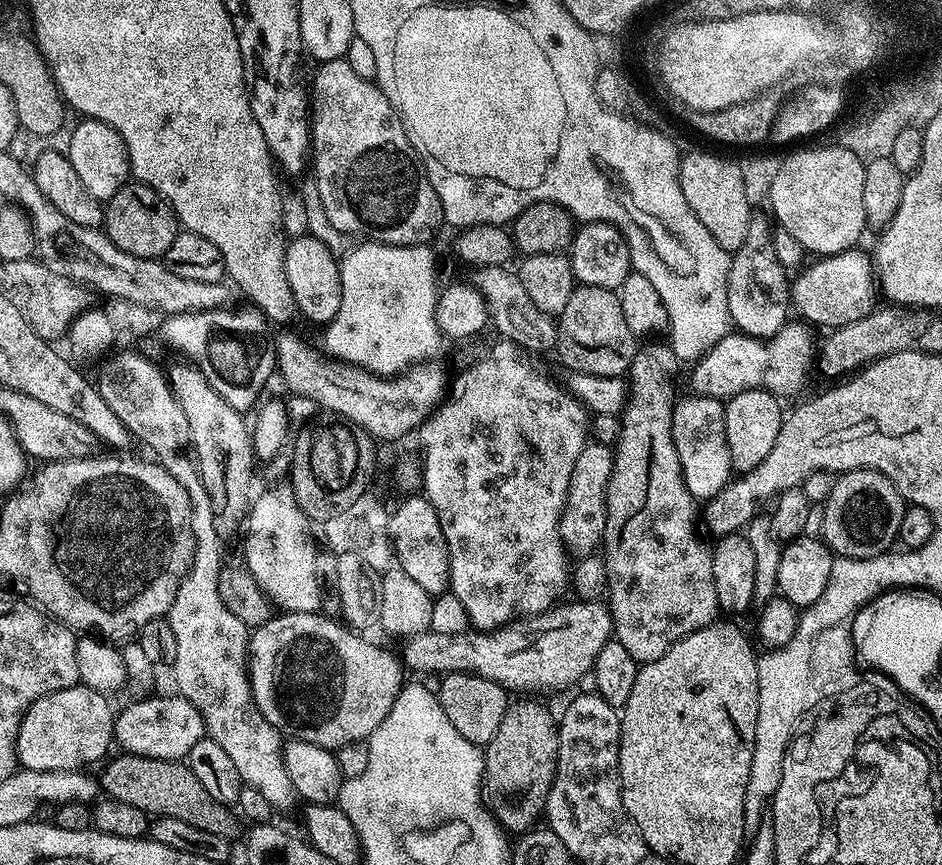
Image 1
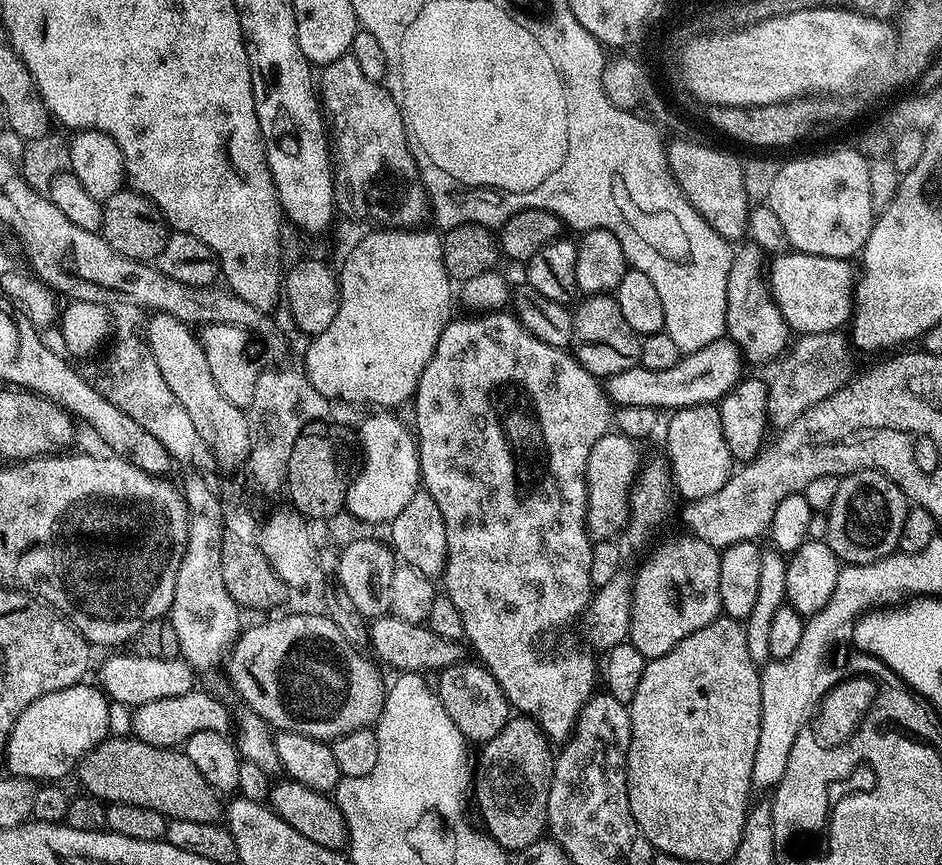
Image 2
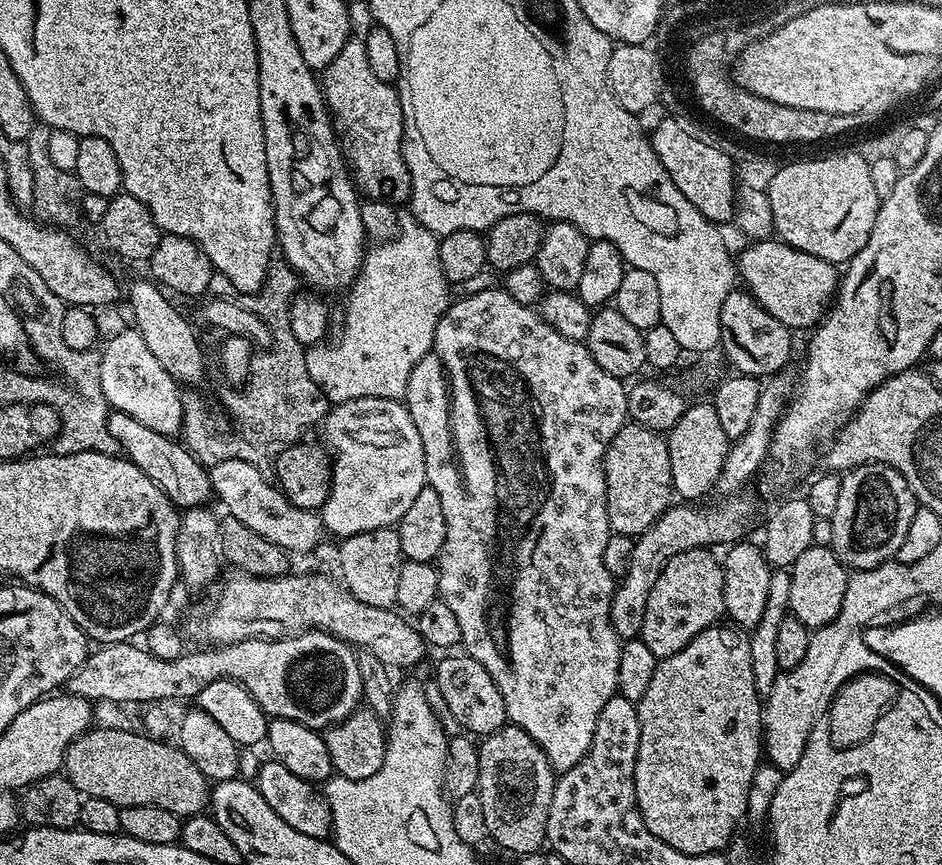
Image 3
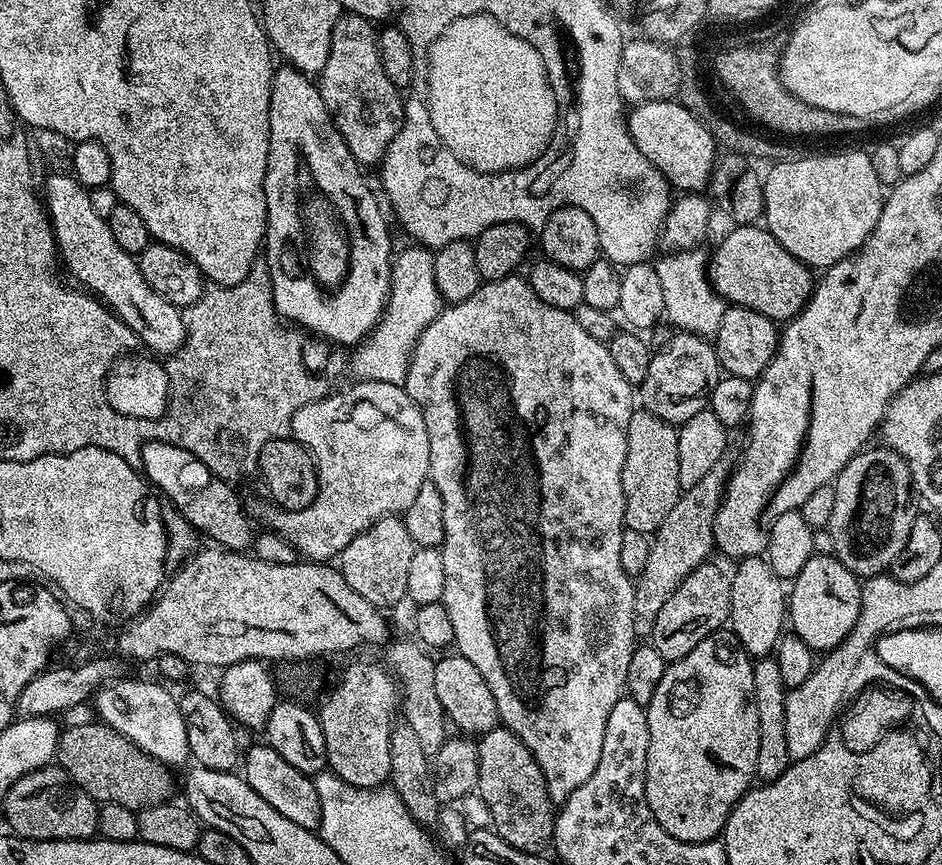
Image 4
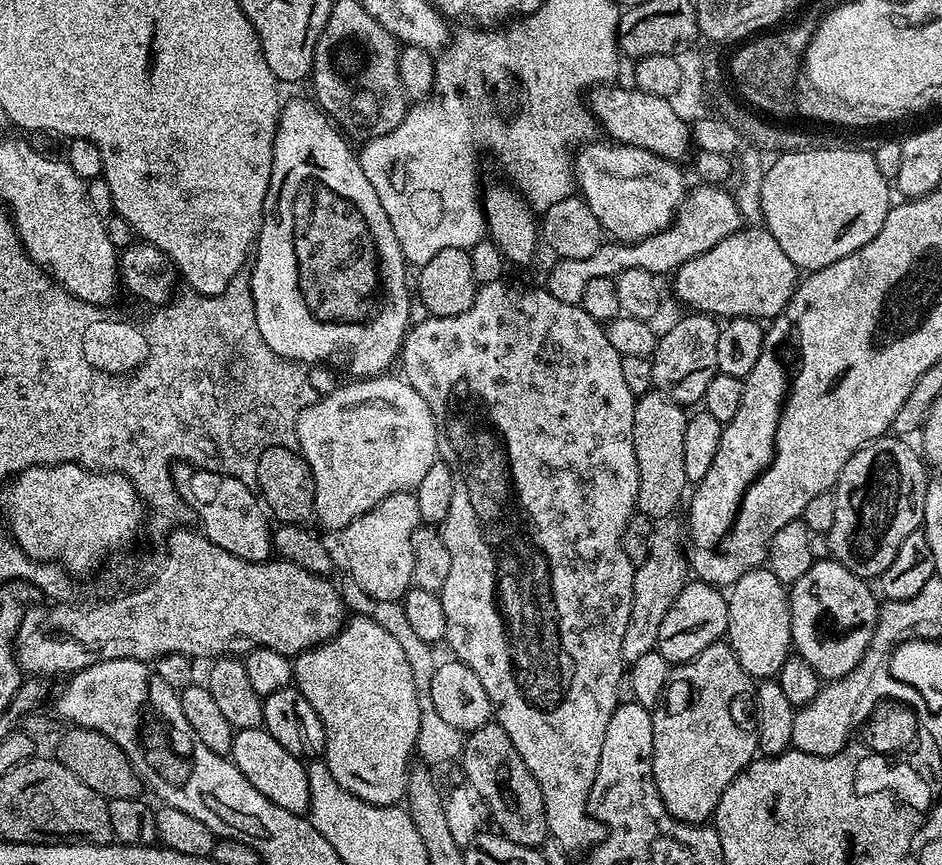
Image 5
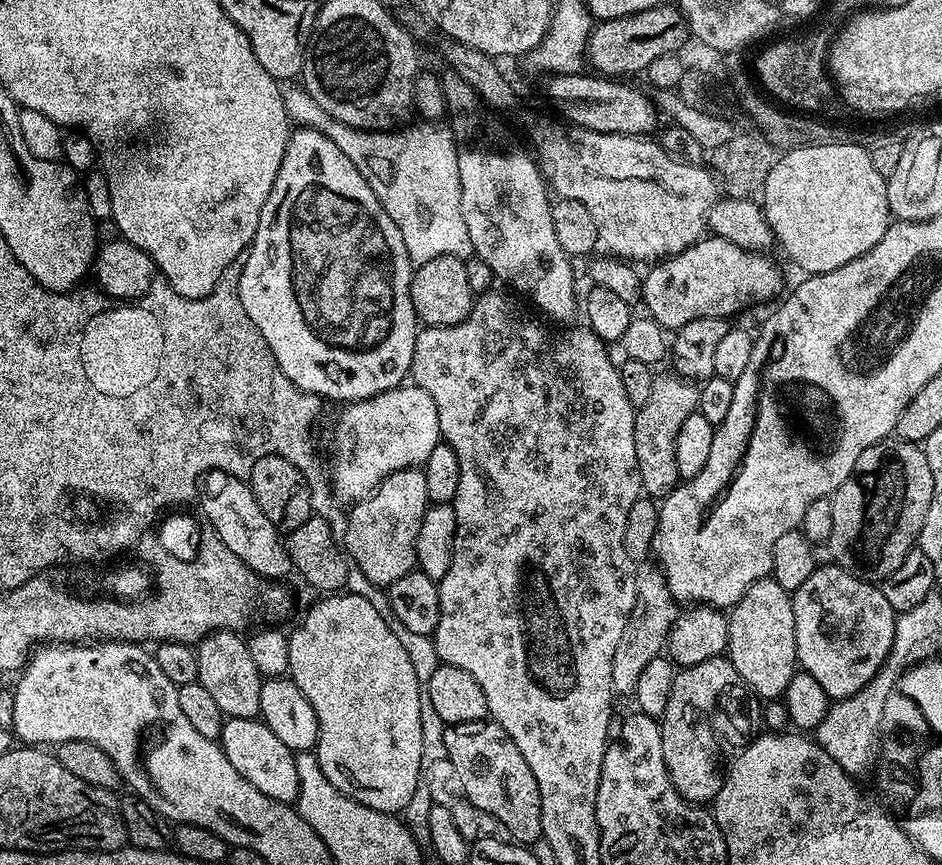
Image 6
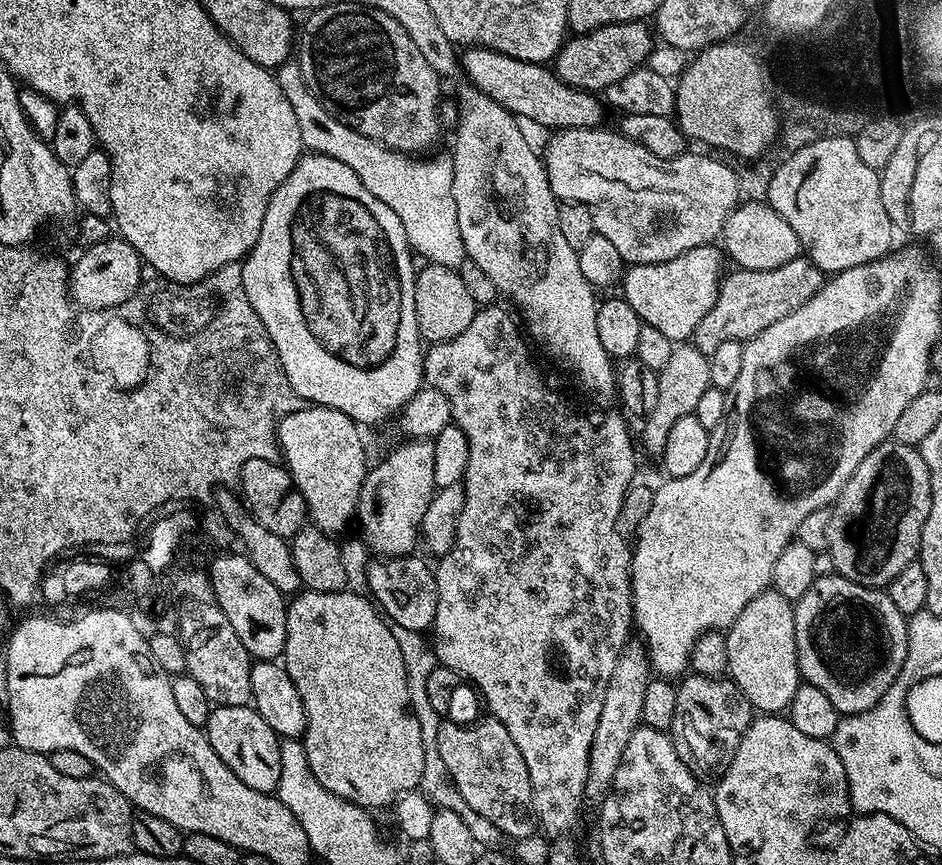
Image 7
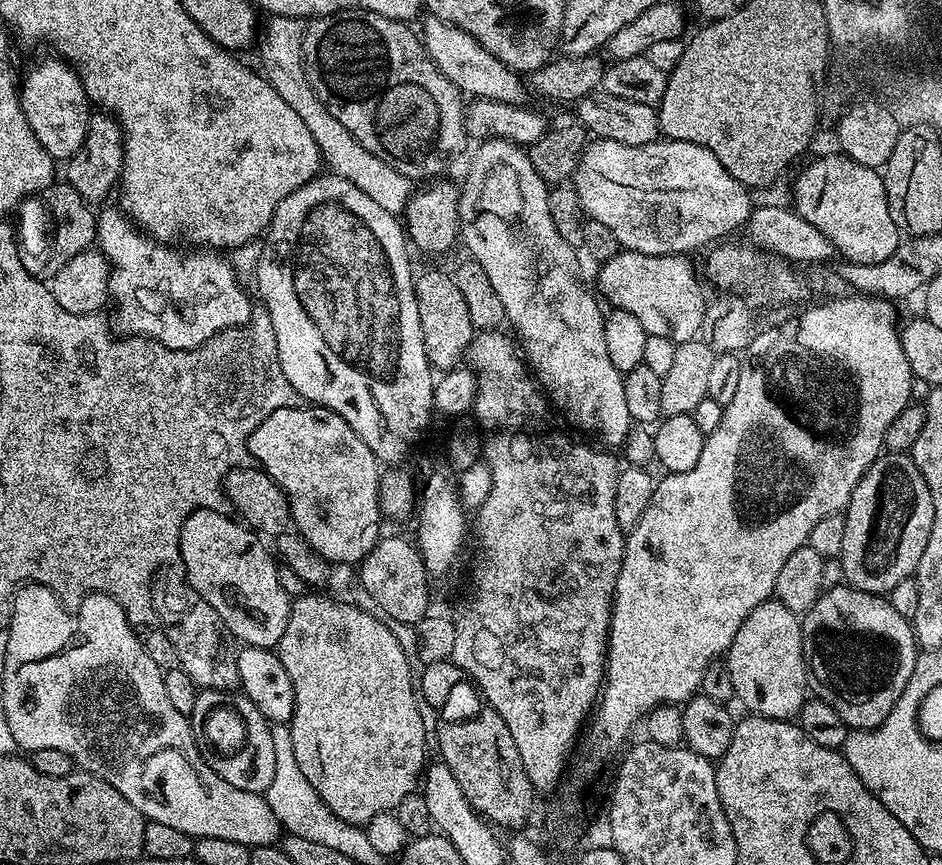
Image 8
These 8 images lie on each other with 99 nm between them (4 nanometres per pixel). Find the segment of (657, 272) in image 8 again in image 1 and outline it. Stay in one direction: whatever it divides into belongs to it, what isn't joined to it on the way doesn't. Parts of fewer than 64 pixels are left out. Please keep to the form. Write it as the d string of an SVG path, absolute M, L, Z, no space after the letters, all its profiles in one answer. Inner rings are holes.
M859 247L847 248L844 252L835 252L832 256L817 259L813 268L808 268L800 277L791 281L791 303L801 312L809 325L817 324L825 330L833 330L844 324L866 318L877 307L878 277L874 271L871 255L860 252Z

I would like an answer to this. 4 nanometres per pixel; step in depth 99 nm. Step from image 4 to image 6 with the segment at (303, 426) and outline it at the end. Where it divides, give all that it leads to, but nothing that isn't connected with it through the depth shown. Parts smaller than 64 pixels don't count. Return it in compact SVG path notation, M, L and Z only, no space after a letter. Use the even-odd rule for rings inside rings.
M401 386L391 388L382 394L378 394L374 398L366 398L365 400L353 400L340 412L340 417L336 420L336 425L332 428L332 468L330 464L330 481L332 483L332 491L337 501L355 502L357 500L365 500L374 489L379 486L390 474L394 474L398 470L406 470L407 468L420 468L426 462L426 458L430 458L430 454L434 451L434 446L442 443L440 427L438 426L438 410L434 410L434 398L430 398L430 394L426 394L426 390L415 386Z

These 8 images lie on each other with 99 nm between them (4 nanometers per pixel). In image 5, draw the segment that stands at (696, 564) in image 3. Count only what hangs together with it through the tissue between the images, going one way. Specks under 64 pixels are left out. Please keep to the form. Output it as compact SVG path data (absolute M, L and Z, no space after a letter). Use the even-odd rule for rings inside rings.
M693 579L684 585L674 598L674 606L666 610L662 626L658 629L658 642L655 651L666 658L669 665L684 664L693 660L706 646L717 643L728 630L728 601L725 593L717 585L705 584L703 580Z

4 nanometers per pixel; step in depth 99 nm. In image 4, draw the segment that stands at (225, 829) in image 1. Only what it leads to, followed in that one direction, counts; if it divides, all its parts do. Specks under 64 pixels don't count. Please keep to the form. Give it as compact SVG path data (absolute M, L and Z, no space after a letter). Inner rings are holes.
M95 722L96 724L72 724L65 727L60 733L60 740L56 743L55 763L78 787L86 790L90 798L100 804L117 804L127 808L141 809L159 804L167 804L173 799L172 791L177 791L178 780L172 777L173 769L169 765L155 760L146 754L130 738L118 734L109 724Z

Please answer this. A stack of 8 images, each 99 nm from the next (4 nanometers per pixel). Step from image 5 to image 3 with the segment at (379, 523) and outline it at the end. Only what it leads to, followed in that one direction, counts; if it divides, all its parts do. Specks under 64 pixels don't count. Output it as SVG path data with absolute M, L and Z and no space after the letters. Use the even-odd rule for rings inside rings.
M395 527L366 530L362 534L345 536L340 544L339 579L358 602L366 602L366 606L392 608L398 594L398 574L404 551Z

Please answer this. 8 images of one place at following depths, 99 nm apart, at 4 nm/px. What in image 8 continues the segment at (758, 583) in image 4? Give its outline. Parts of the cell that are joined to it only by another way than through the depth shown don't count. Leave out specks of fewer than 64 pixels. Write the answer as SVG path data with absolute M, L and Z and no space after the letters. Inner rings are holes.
M775 598L750 610L746 622L738 626L734 642L730 642L726 663L730 682L734 682L735 699L748 707L749 713L771 720L792 720L799 717L800 707L810 692L808 666L802 650L801 617Z

